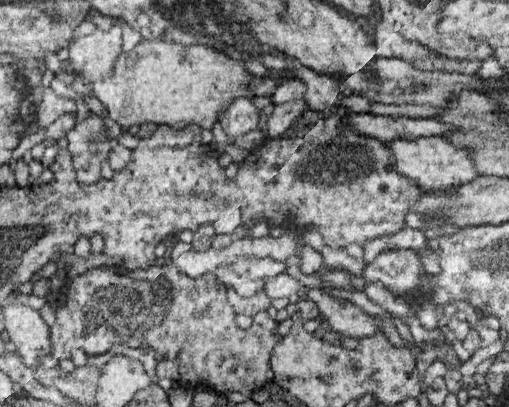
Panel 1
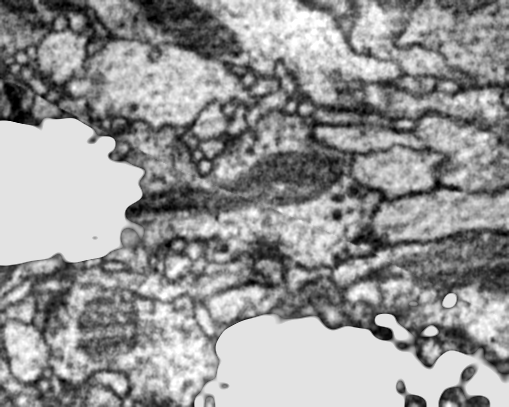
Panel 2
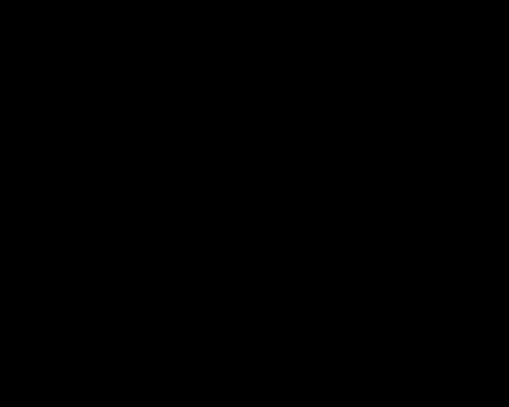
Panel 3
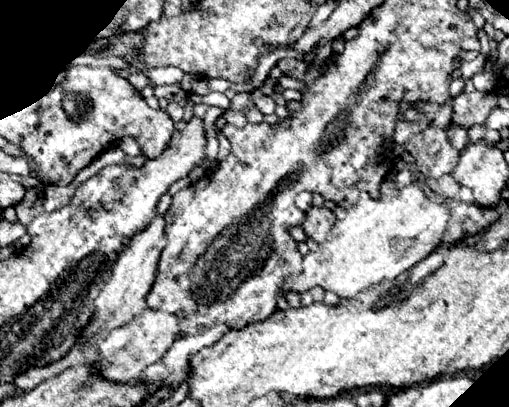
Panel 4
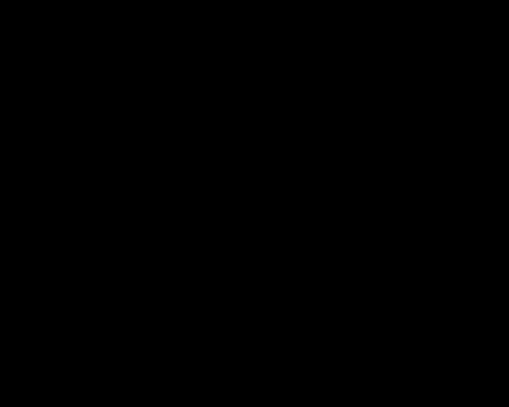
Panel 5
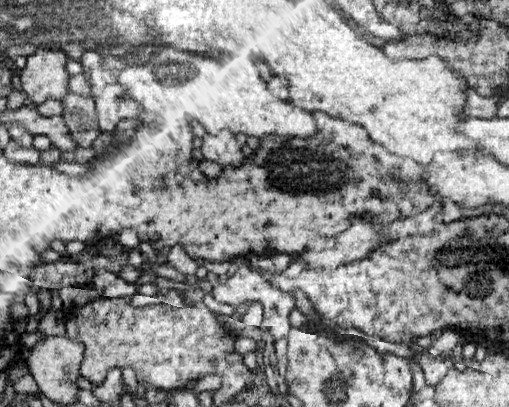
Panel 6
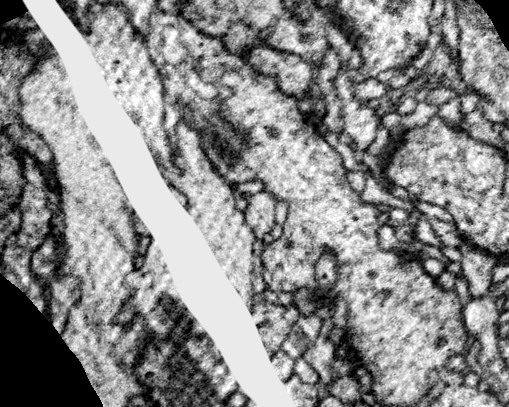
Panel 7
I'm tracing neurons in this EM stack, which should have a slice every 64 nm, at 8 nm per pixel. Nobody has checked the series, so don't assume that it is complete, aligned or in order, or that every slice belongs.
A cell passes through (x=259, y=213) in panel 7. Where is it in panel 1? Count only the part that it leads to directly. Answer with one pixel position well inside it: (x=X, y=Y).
(x=242, y=118)

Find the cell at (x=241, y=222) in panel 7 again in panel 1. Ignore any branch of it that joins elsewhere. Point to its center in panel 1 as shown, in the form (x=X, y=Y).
(x=159, y=82)

